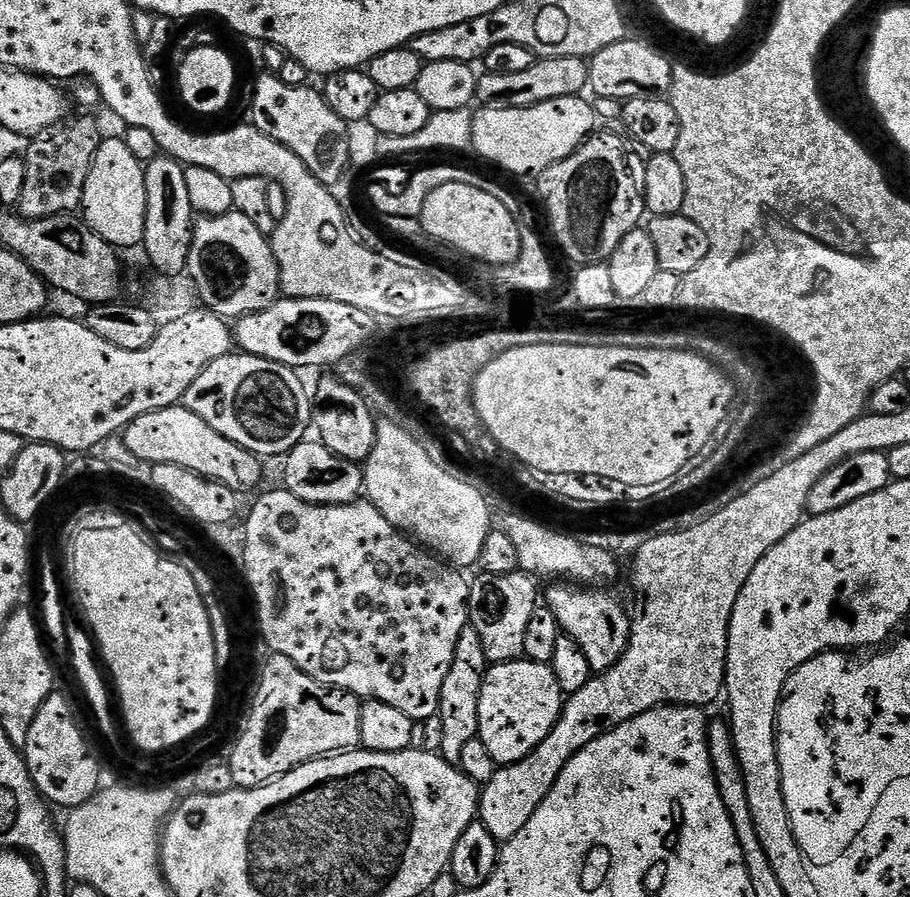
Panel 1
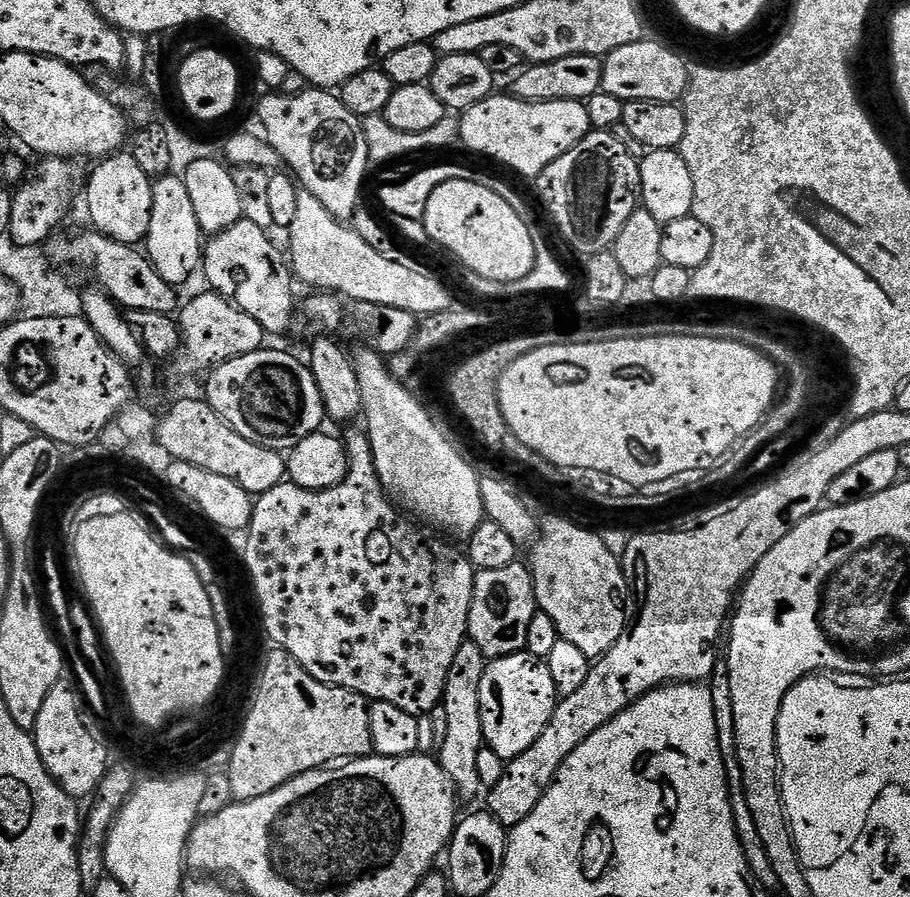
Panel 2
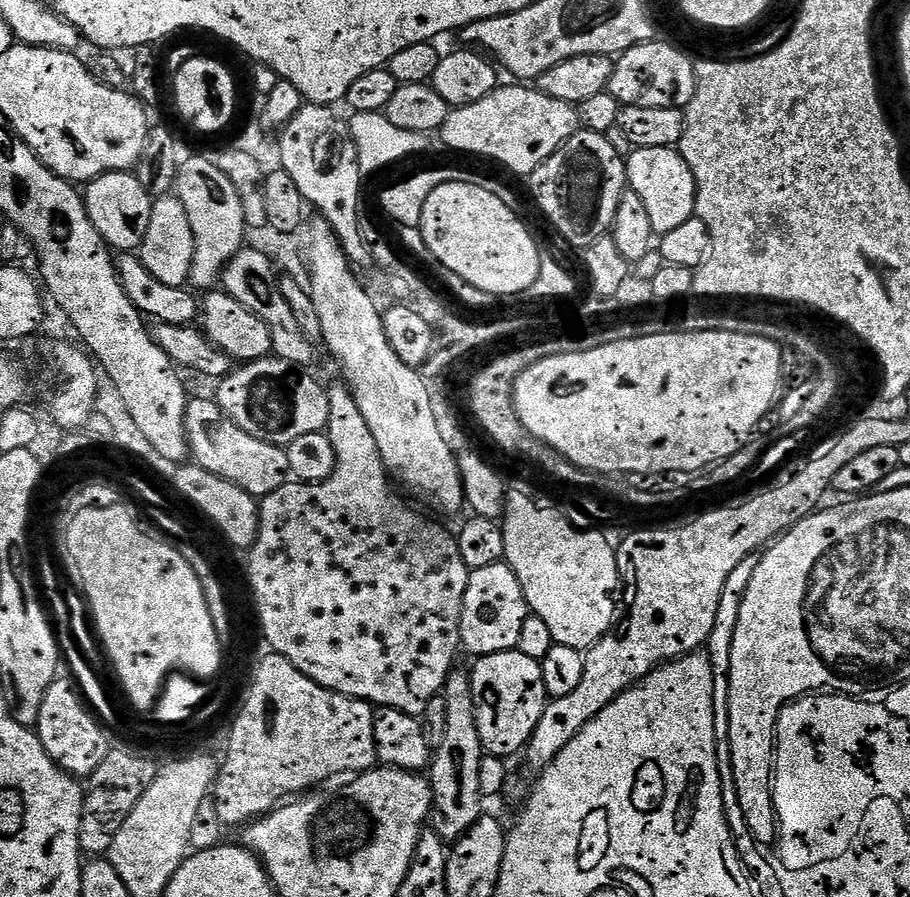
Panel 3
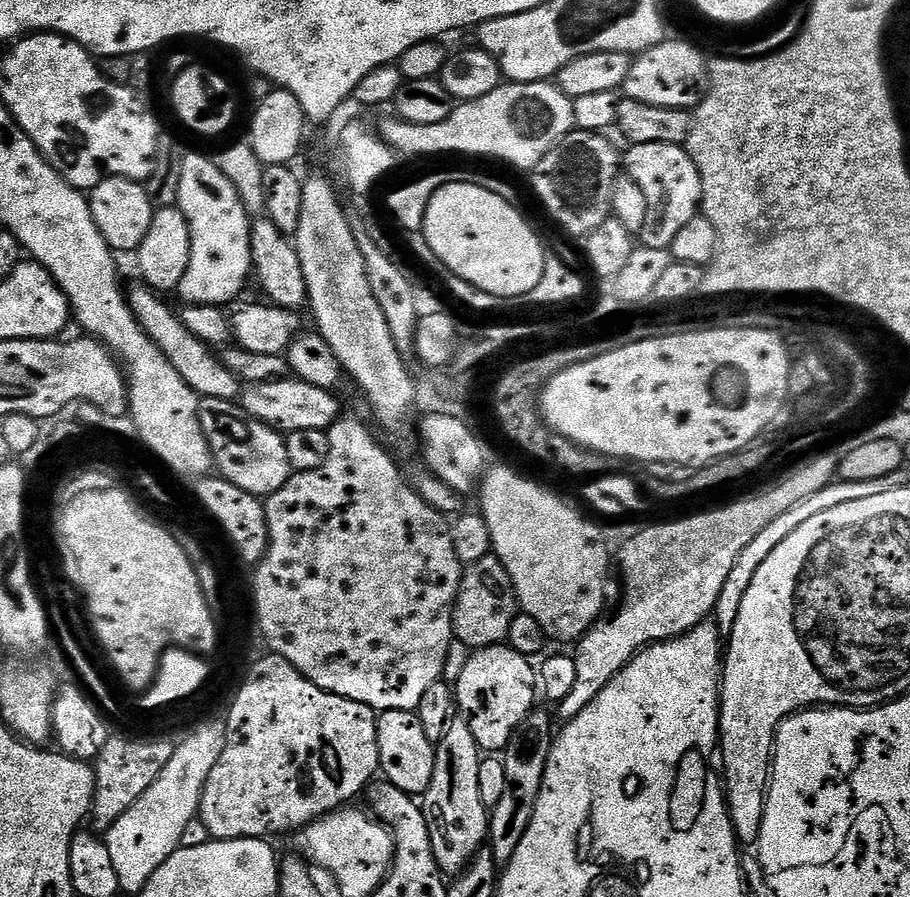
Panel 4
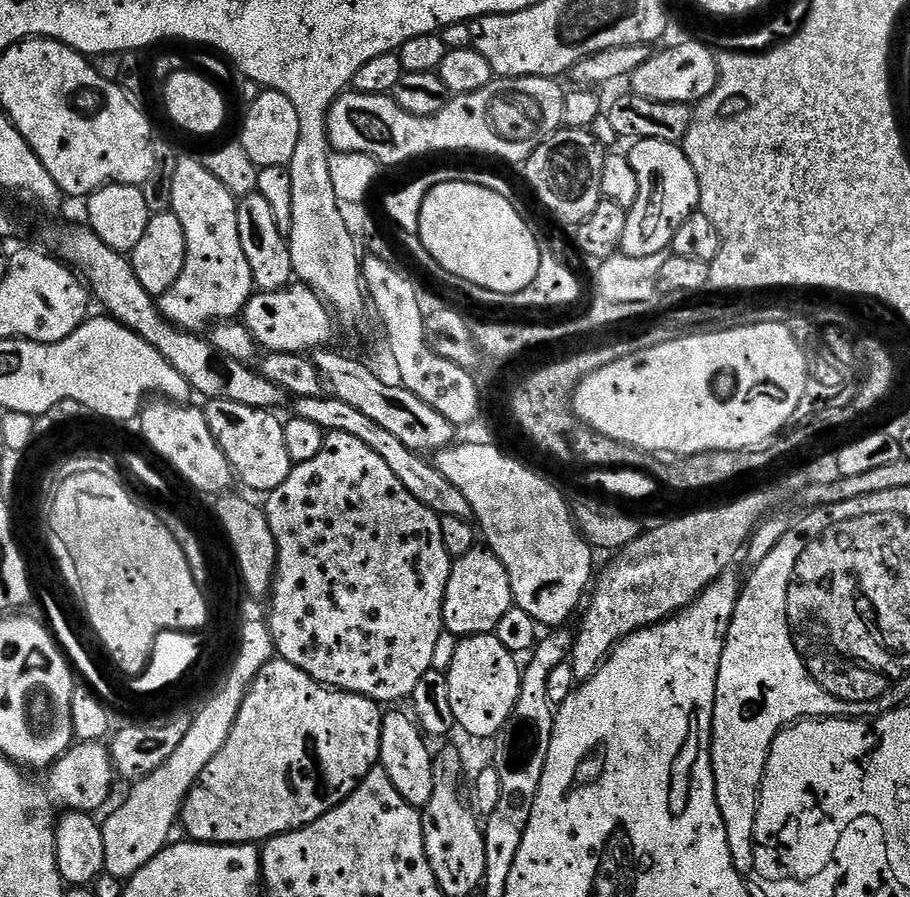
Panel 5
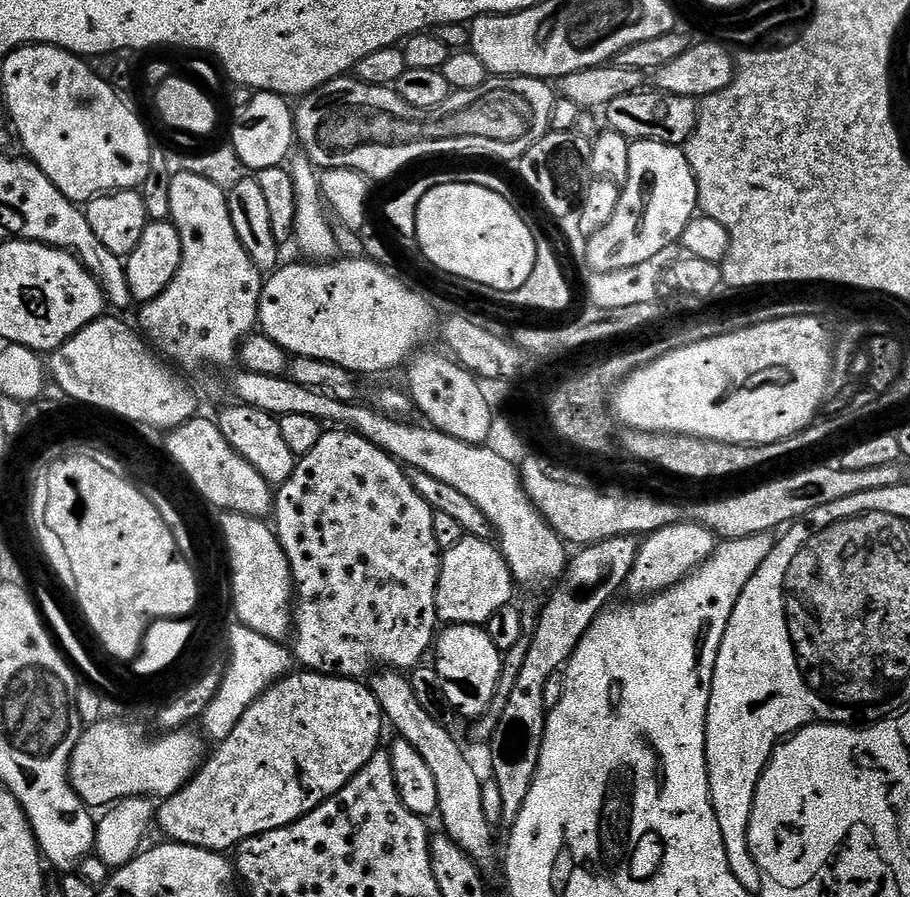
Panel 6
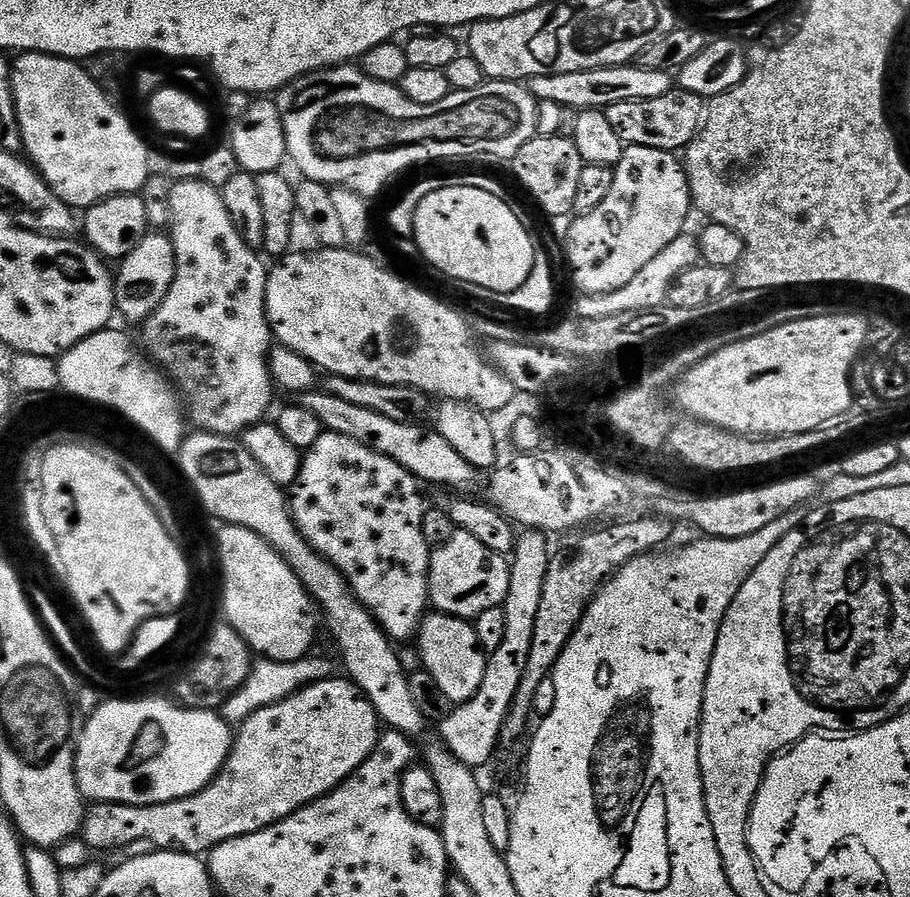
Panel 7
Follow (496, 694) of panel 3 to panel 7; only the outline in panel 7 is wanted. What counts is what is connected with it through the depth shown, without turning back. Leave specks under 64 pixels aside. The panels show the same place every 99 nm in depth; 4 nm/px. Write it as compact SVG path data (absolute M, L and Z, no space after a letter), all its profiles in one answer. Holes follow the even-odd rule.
M433 611L425 615L424 621L420 623L414 644L420 651L423 671L429 672L434 682L438 682L439 688L446 693L446 698L450 698L453 706L465 704L474 698L474 694L478 694L486 674L488 656L480 647L476 629L469 621Z

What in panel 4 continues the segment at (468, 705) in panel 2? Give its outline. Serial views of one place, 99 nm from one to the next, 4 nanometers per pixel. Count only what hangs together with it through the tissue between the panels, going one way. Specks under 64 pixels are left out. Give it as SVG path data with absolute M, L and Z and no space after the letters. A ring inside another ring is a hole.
M463 718L449 720L446 734L442 734L435 745L434 778L430 778L430 786L423 794L422 807L434 858L445 877L455 878L468 867L488 839L490 812L478 794L482 750Z

